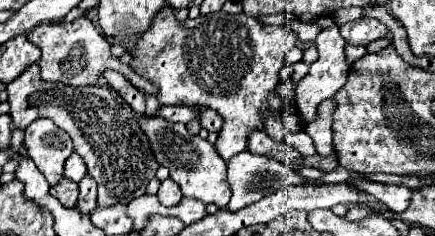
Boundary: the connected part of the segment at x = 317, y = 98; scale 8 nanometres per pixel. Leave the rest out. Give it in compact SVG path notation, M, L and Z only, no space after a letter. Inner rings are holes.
M338 26L322 30L316 36L314 44L318 48L320 58L310 66L310 72L298 82L298 88L296 88L296 102L298 102L300 116L302 116L302 126L308 126L312 120L316 120L318 106L324 100L332 98L346 84L346 78L348 78L348 72L350 72L350 64L346 64L346 56L344 56L346 42L344 42L344 38L340 38L340 28Z

